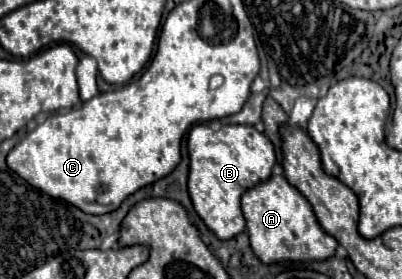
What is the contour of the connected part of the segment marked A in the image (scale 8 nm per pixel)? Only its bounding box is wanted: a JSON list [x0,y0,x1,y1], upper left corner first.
[241,175,339,263]

